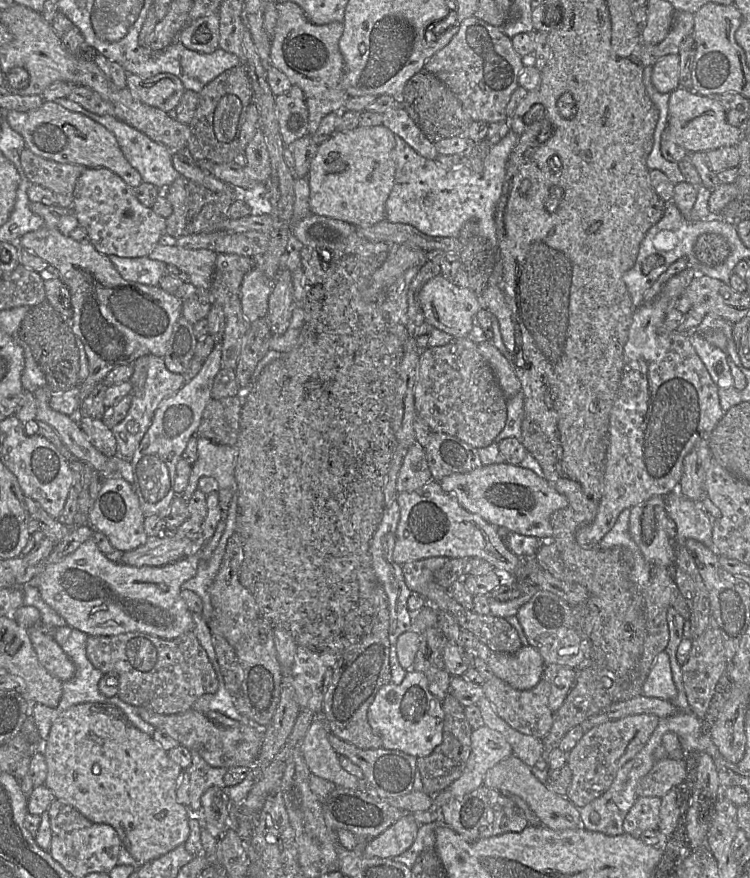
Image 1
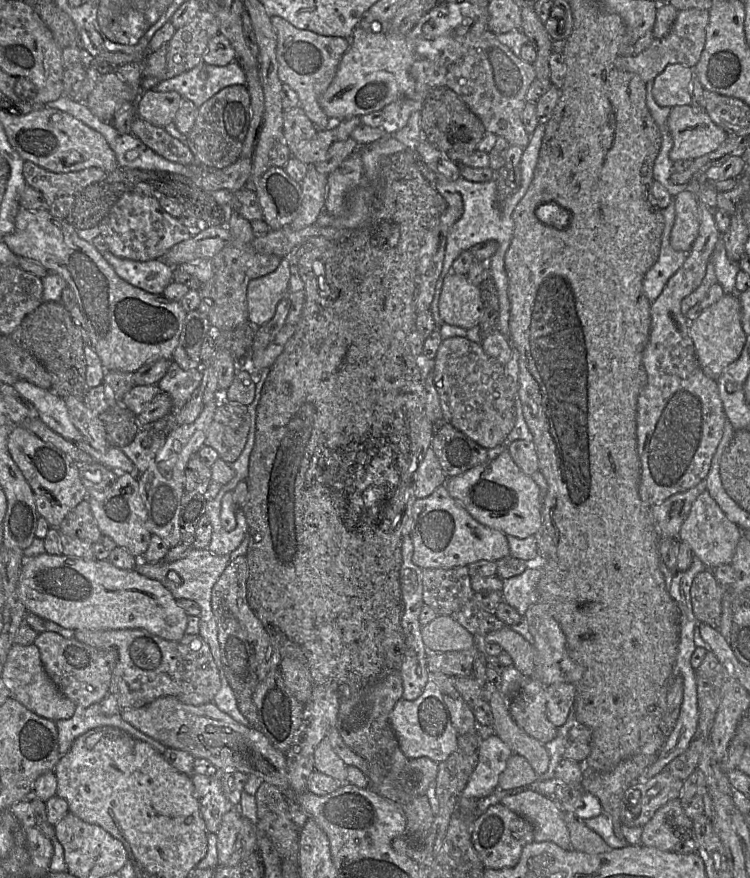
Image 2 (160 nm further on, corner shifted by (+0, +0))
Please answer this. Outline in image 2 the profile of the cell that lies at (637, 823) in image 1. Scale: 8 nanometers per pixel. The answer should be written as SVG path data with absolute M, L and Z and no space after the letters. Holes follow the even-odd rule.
M674 799L656 811L654 816L642 827L641 844L662 851L675 851L676 847L693 835L693 820L684 812L679 799Z

